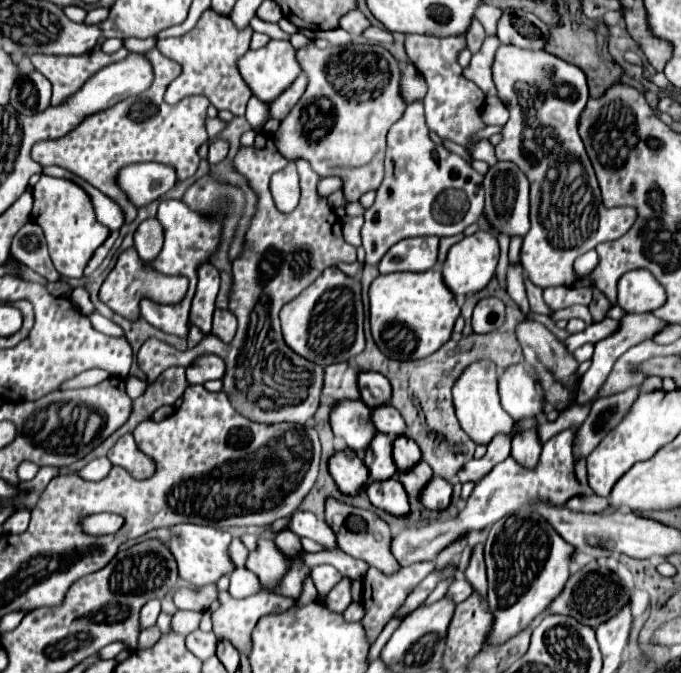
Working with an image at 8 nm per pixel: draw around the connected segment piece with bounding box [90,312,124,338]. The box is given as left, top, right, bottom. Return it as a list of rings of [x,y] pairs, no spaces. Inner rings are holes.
[[[94,312],[94,316],[90,316],[90,322],[92,322],[92,326],[94,326],[98,332],[102,332],[102,334],[118,336],[118,338],[122,338],[122,336],[124,336],[124,330],[122,330],[118,324],[114,324],[112,320],[108,320],[108,318],[100,316],[98,312]]]

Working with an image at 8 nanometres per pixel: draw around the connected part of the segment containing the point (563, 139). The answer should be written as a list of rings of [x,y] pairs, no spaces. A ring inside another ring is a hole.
[[[504,44],[496,52],[492,70],[498,96],[510,110],[510,120],[502,130],[502,142],[496,146],[496,156],[498,160],[510,160],[518,164],[530,180],[532,226],[524,236],[520,262],[528,272],[528,278],[536,286],[546,288],[544,302],[550,306],[550,310],[556,312],[574,304],[590,304],[588,308],[592,320],[600,322],[608,316],[612,304],[596,286],[592,286],[590,302],[590,290],[584,284],[578,284],[572,264],[574,258],[586,250],[596,248],[598,242],[616,240],[626,234],[630,224],[636,220],[636,212],[630,206],[606,208],[602,204],[594,168],[578,134],[578,120],[588,102],[586,76],[574,64],[558,60],[548,52],[532,52],[528,56],[526,50]],[[530,114],[536,114],[540,124],[532,124]],[[528,138],[530,146],[526,146]],[[544,178],[546,190],[542,190]]]

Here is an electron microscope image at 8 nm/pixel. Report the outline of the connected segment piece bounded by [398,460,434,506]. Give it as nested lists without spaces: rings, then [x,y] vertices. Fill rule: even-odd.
[[[422,460],[420,464],[416,464],[410,472],[406,474],[398,474],[400,476],[400,482],[404,484],[406,492],[408,492],[408,498],[410,498],[410,504],[414,506],[420,506],[420,494],[422,490],[426,488],[426,484],[432,480],[434,472],[432,468]]]

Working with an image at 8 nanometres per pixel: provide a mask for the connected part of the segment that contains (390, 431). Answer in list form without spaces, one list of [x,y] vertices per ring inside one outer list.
[[[384,404],[382,408],[374,410],[372,420],[374,420],[374,426],[378,428],[378,432],[388,434],[390,438],[398,438],[398,436],[406,434],[406,424],[402,420],[402,414],[390,404]]]

